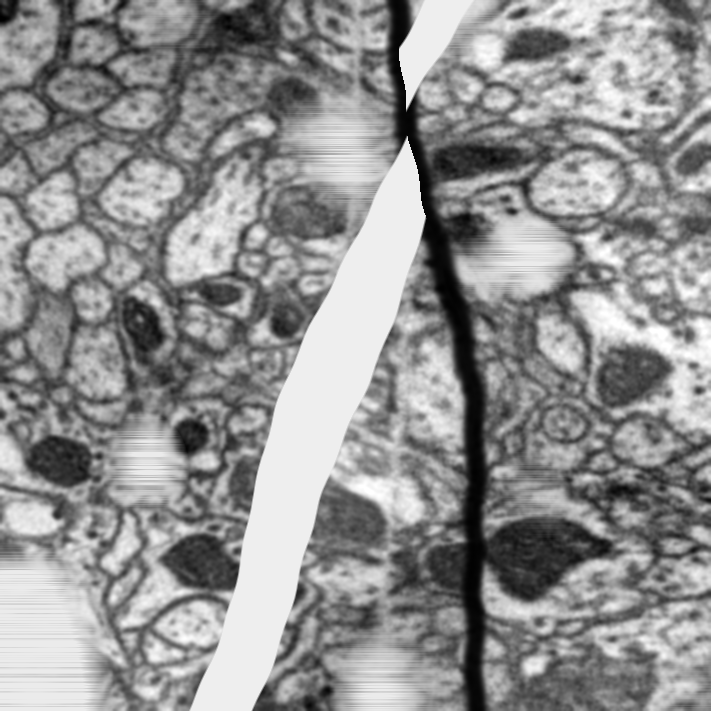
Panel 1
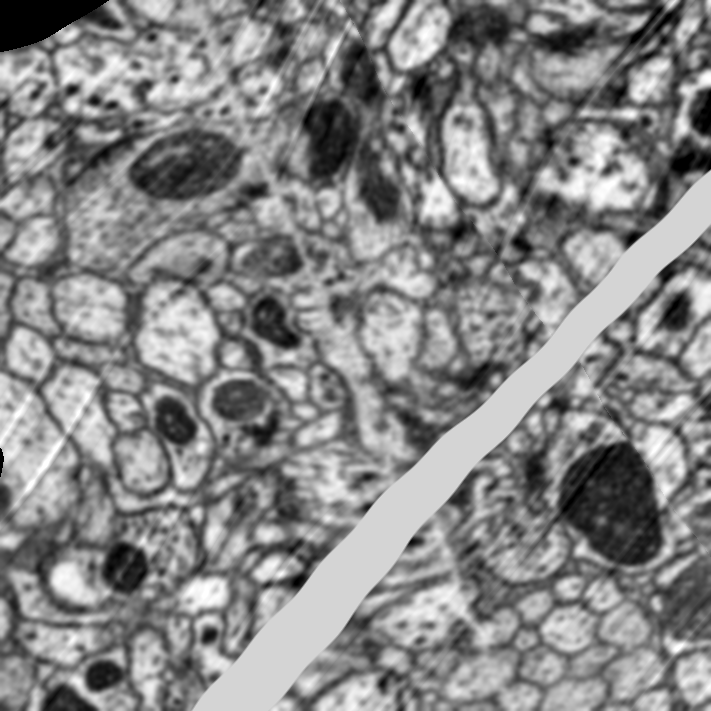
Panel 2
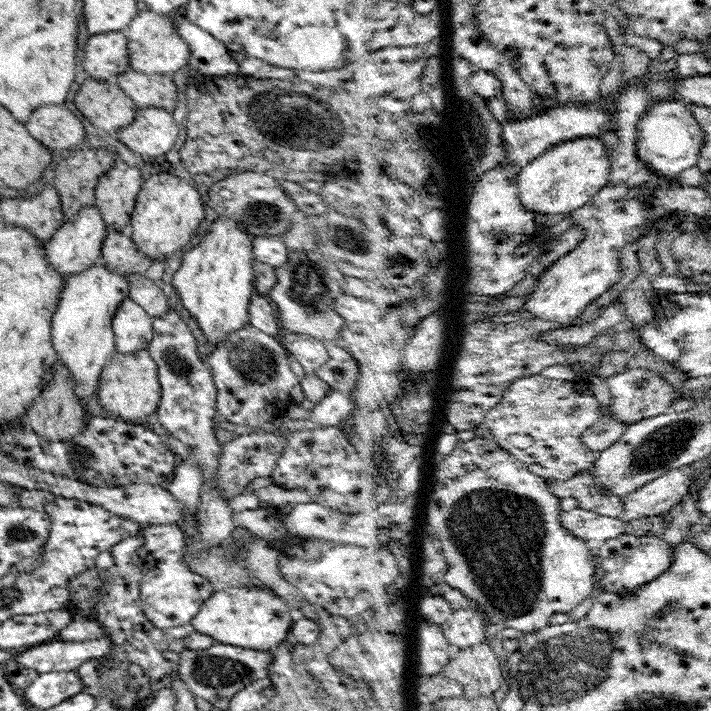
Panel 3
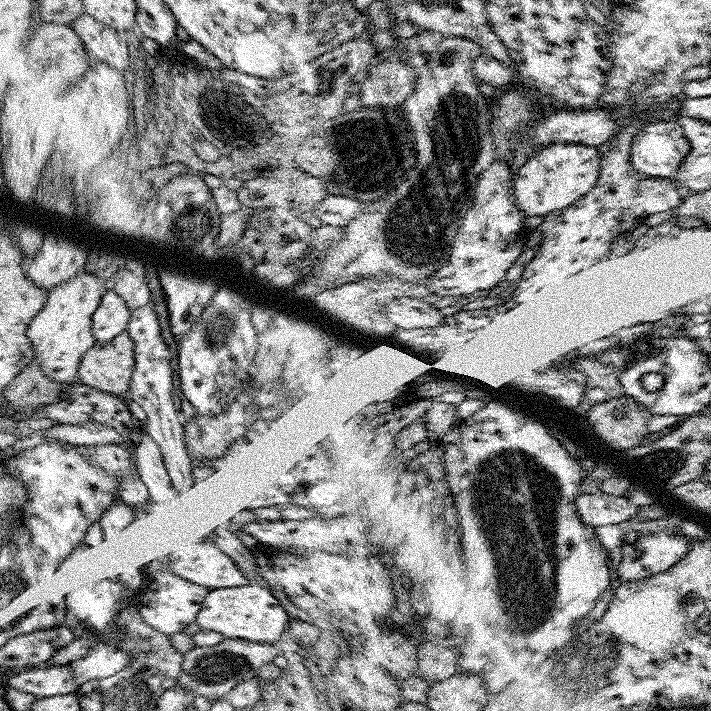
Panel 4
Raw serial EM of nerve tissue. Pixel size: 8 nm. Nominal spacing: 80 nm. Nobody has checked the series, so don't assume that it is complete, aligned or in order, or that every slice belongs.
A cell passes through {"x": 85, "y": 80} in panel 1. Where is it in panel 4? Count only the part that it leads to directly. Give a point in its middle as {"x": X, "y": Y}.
{"x": 56, "y": 52}

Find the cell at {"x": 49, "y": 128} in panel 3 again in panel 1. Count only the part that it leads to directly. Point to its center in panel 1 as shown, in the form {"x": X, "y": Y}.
{"x": 19, "y": 112}

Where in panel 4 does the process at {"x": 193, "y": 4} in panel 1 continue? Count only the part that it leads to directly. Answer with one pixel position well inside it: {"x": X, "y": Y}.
{"x": 109, "y": 0}

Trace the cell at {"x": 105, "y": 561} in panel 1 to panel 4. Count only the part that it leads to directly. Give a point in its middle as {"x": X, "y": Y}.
{"x": 167, "y": 602}

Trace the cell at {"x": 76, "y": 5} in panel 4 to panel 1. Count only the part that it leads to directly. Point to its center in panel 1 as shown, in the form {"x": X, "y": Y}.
{"x": 92, "y": 46}

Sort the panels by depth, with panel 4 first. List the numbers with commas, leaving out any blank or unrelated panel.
4, 3, 2, 1

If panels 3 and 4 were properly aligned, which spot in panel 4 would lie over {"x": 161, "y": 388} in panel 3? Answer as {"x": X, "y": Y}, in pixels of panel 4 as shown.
{"x": 132, "y": 362}

